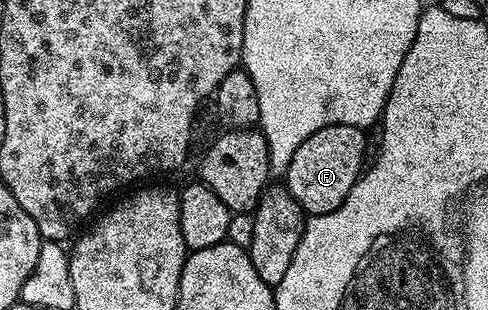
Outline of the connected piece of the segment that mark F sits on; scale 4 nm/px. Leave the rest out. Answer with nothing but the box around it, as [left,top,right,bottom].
[282,124,368,214]

